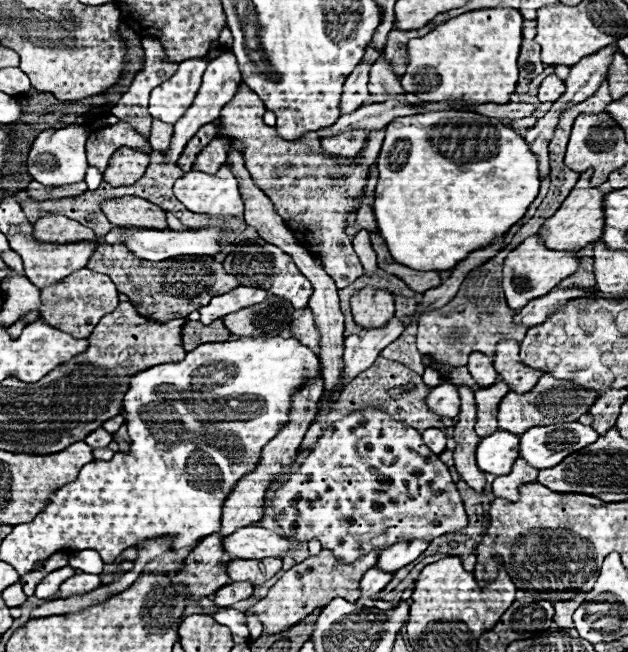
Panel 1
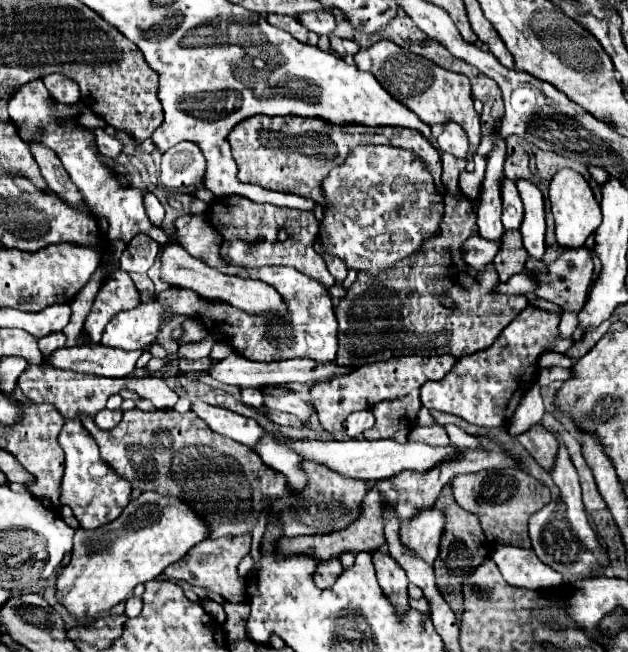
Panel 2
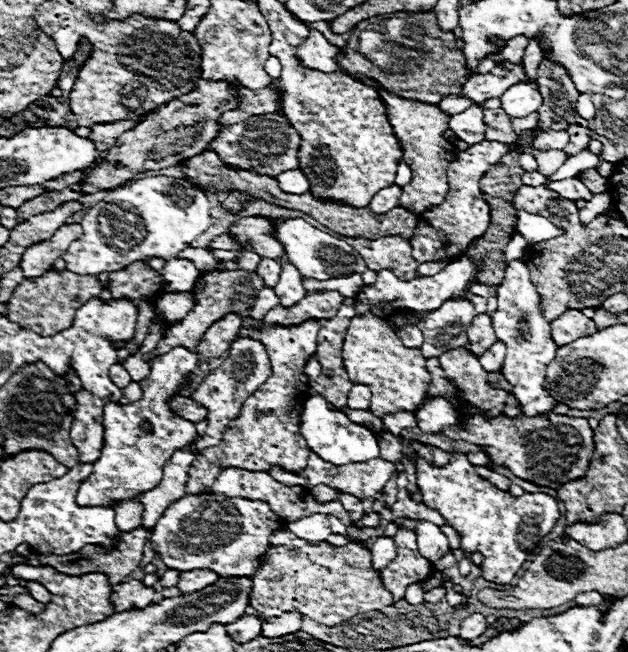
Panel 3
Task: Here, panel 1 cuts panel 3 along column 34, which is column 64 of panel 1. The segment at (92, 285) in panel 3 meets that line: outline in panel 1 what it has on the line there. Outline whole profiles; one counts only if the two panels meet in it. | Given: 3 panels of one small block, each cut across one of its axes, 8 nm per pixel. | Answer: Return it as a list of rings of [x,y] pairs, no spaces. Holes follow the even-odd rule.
[[[80,268],[72,272],[68,278],[58,282],[56,286],[46,286],[40,294],[40,318],[54,326],[56,330],[62,330],[66,334],[72,334],[74,338],[88,338],[98,324],[98,320],[104,314],[110,314],[118,306],[118,290],[114,282],[98,272],[92,272],[88,268]]]

